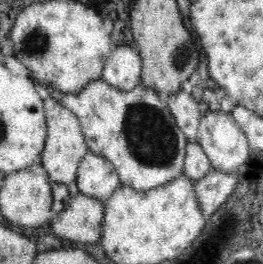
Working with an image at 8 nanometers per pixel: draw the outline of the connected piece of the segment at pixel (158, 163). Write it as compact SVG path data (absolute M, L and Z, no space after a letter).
M98 79L75 95L61 94L51 87L42 92L77 115L87 147L113 164L121 185L146 192L165 187L184 173L188 141L170 113L165 98L152 88L140 84L126 92L117 91Z

